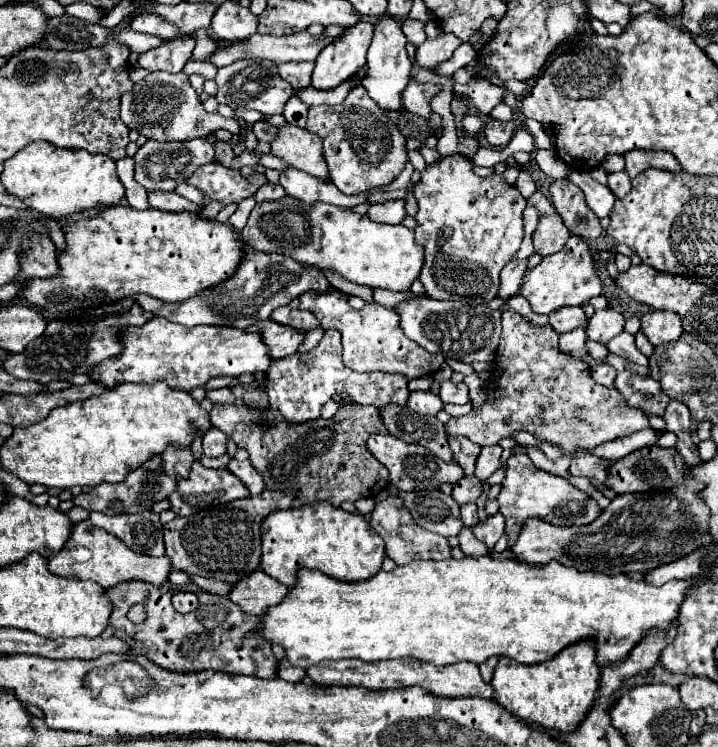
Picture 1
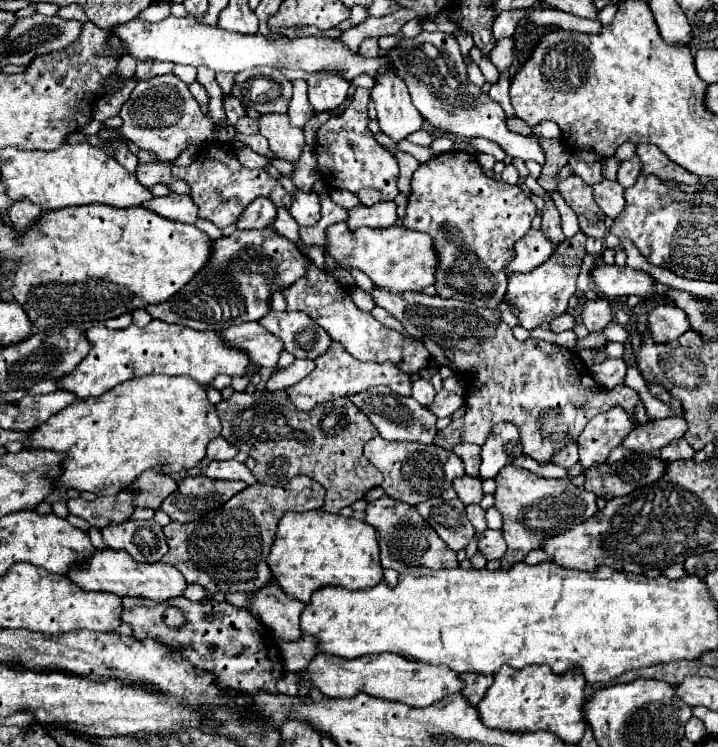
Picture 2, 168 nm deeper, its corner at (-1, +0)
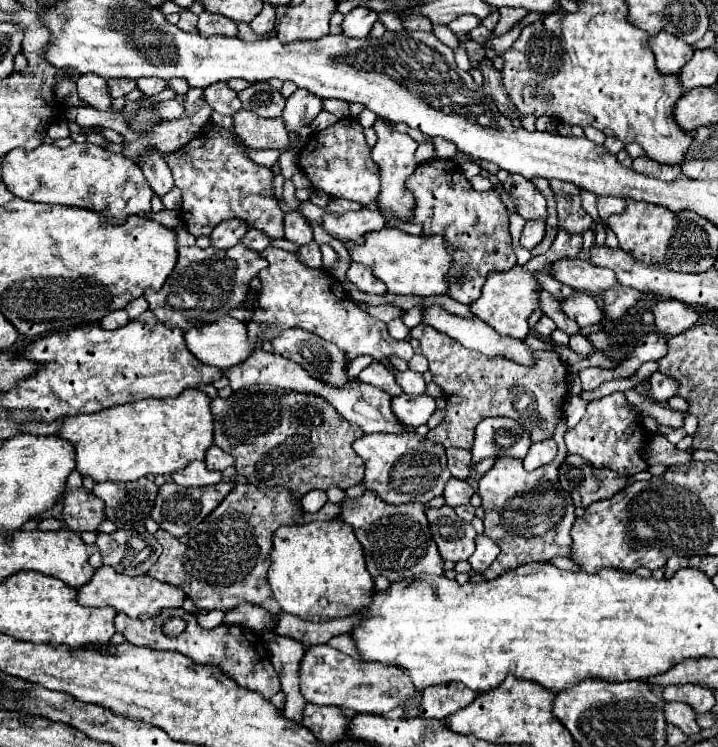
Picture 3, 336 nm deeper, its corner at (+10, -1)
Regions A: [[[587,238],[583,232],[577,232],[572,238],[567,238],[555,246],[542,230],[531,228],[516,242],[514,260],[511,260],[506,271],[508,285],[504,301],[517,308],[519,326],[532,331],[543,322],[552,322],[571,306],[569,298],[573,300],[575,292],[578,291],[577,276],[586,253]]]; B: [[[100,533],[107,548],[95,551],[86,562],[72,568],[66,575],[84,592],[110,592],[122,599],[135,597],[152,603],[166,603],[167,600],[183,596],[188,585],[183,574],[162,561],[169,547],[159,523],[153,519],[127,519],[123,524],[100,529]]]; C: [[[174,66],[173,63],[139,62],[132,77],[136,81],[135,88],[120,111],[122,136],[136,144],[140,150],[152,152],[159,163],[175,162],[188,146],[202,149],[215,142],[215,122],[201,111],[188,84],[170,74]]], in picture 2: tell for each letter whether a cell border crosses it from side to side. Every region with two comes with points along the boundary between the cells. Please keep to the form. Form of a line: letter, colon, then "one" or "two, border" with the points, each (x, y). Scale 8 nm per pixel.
A: two, border (555, 246), (550, 255), (532, 269), (524, 272), (513, 271), (507, 276)
B: two, border (107, 547), (115, 550), (125, 550), (138, 563), (145, 564), (161, 561)
C: two, border (169, 74), (164, 73), (151, 79), (136, 82)

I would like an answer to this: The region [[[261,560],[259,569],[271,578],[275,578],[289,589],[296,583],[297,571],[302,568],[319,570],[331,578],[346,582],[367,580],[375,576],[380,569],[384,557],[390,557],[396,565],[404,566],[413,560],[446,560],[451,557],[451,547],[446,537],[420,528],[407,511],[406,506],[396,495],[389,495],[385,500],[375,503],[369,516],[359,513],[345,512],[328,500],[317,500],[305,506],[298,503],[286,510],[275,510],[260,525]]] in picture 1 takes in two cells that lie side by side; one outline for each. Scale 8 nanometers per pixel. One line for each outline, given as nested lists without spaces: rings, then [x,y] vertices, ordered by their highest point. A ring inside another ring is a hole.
[[[389,495],[385,500],[376,502],[368,519],[370,527],[385,542],[386,557],[392,558],[398,566],[412,563],[413,560],[446,560],[451,557],[451,547],[446,537],[420,528],[402,503],[402,499],[396,495]]]
[[[317,500],[305,506],[298,503],[286,510],[275,510],[260,525],[261,534],[261,560],[259,569],[271,578],[275,578],[289,589],[296,583],[297,571],[302,568],[319,570],[331,578],[346,582],[367,580],[375,576],[380,569],[385,552],[385,542],[369,524],[368,516],[345,512],[341,507],[336,507],[328,500]]]

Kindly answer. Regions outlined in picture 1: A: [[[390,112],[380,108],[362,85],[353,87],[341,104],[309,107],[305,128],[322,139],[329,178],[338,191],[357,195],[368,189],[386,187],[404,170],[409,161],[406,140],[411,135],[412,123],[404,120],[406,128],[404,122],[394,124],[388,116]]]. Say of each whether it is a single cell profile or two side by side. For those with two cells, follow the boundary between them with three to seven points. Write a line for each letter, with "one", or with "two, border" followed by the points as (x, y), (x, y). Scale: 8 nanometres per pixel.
A: one

